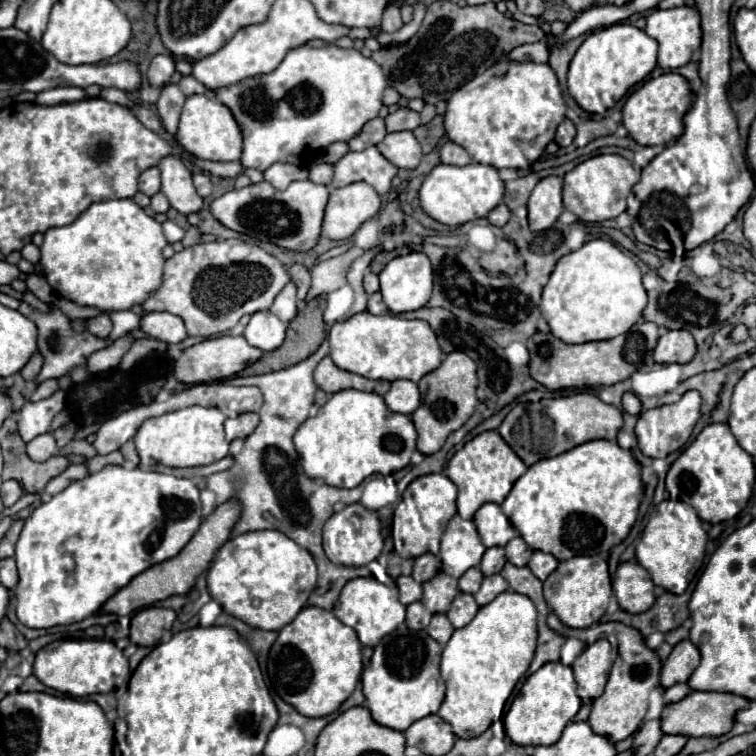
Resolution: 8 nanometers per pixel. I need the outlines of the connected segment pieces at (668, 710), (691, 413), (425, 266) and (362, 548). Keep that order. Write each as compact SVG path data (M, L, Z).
M691 692L683 700L675 704L667 704L661 714L661 730L663 734L683 734L687 738L699 738L699 736L723 736L727 734L735 724L737 710L743 710L749 706L747 698L725 694L725 692Z
M697 390L685 392L681 396L681 400L675 404L667 404L667 406L659 406L659 408L641 412L637 426L635 426L635 434L639 440L641 452L651 458L665 458L667 454L683 448L687 444L699 416L701 416L701 396Z
M425 252L393 258L379 274L381 294L393 314L423 308L433 290L433 270Z
M349 504L341 512L335 512L323 526L323 548L327 558L343 566L365 566L379 558L383 548L381 522L377 512L363 508L361 504Z

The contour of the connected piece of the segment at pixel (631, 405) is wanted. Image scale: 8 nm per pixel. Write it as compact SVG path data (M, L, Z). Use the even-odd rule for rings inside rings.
M627 392L627 394L623 394L623 408L629 414L639 414L641 412L641 400L633 392Z

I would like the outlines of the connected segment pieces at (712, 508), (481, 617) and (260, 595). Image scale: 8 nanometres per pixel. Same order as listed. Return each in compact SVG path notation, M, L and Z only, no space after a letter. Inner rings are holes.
M727 423L705 426L699 436L681 452L667 472L667 490L671 500L681 500L693 506L701 520L717 524L736 518L747 506L755 482L753 458L741 450Z
M511 590L481 606L467 626L453 632L441 656L441 678L447 684L447 694L437 714L451 724L457 738L481 736L503 714L507 698L533 660L535 646L535 604L531 598Z
M259 530L231 538L217 552L207 572L211 598L227 614L261 630L281 630L289 624L305 606L315 582L317 568L313 556L279 530Z

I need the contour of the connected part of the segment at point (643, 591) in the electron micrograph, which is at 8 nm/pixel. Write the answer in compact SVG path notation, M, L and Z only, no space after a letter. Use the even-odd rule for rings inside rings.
M635 560L619 564L612 577L612 589L619 606L631 614L647 612L655 602L655 584L649 572Z

